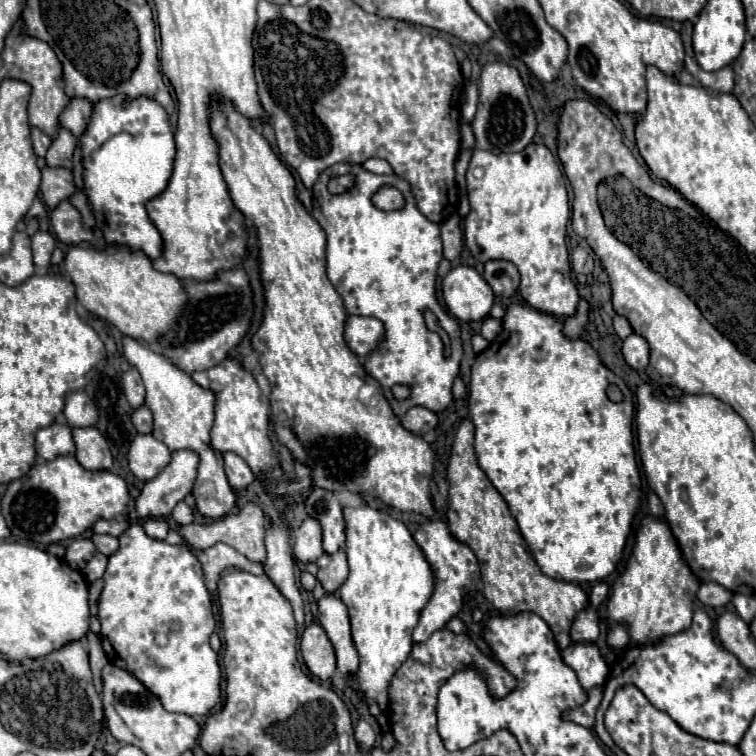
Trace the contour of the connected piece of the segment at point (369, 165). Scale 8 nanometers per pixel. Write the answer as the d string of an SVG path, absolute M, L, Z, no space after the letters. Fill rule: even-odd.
M370 158L370 160L366 160L364 168L370 170L370 172L374 172L374 174L394 174L392 166L386 160L382 160L382 158Z

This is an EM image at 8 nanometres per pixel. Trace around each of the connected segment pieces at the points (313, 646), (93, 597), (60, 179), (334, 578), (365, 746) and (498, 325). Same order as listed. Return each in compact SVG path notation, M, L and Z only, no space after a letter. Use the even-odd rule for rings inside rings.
M320 624L306 626L302 640L300 640L300 654L302 654L304 664L308 666L310 674L320 678L322 682L330 680L332 674L336 672L334 648Z
M95 580L89 583L89 607L92 616L97 617L98 605L97 600L102 592L102 580Z
M46 166L42 170L40 192L42 192L44 204L50 210L54 210L60 202L68 200L76 192L72 172L66 170L66 168L50 168L50 166Z
M340 548L336 554L322 554L318 558L318 580L324 586L326 592L334 594L346 580L348 576L348 562L344 548Z
M360 720L360 722L356 724L356 728L354 728L354 736L356 736L358 746L360 746L364 752L372 750L372 744L374 744L376 740L376 732L374 732L366 720Z
M486 318L486 320L482 322L482 330L480 330L480 334L482 334L488 342L492 342L492 340L498 336L500 330L502 330L502 320Z

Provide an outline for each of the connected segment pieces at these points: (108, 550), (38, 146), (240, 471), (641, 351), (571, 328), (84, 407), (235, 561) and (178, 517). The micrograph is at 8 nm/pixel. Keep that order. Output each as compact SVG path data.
M92 534L90 536L98 548L98 552L102 552L104 556L112 556L116 550L118 550L118 540L114 536L108 536L108 534Z
M32 128L32 144L34 144L34 152L36 152L36 156L46 156L46 150L50 148L50 144L52 144L52 138L50 136L46 136L42 130L38 130L38 128Z
M226 452L224 454L224 468L226 468L228 482L234 490L244 490L254 482L254 474L252 474L250 466L238 454Z
M630 334L624 344L622 344L622 354L624 360L630 368L634 370L644 370L648 366L648 358L650 358L650 348L646 344L646 340L638 334Z
M582 298L576 316L564 320L563 332L566 336L570 336L570 340L576 340L582 336L586 324L588 324L588 302Z
M84 390L68 394L64 416L72 428L86 428L98 422L98 410L94 408L94 402L86 396Z
M170 530L168 532L168 538L166 538L168 544L184 544L200 562L202 562L202 570L204 570L204 580L206 580L206 586L208 586L208 592L216 596L216 584L218 584L218 578L222 574L222 570L227 567L235 567L246 572L250 572L254 575L264 574L264 567L262 563L251 562L242 556L240 552L236 552L234 548L230 548L228 544L214 544L206 550L196 550L196 548L190 548L190 544L186 544L186 540L182 538L176 530Z
M182 500L176 504L176 508L172 510L172 518L178 522L178 524L190 524L192 522L192 508Z

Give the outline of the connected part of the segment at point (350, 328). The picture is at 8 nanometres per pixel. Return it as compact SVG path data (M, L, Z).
M350 316L346 324L346 342L350 350L364 358L384 340L384 324L376 318Z

